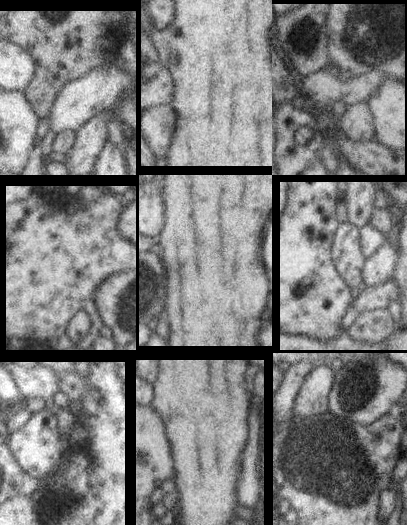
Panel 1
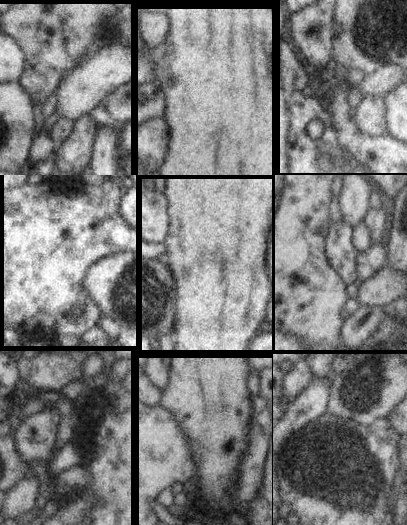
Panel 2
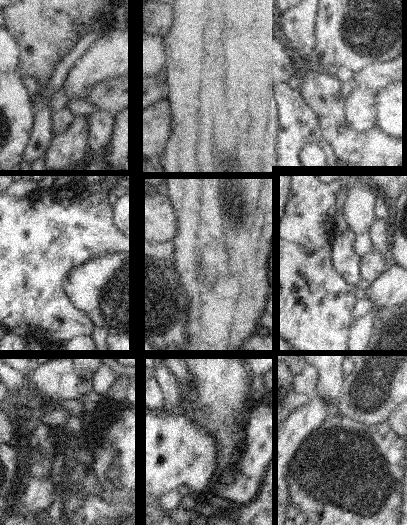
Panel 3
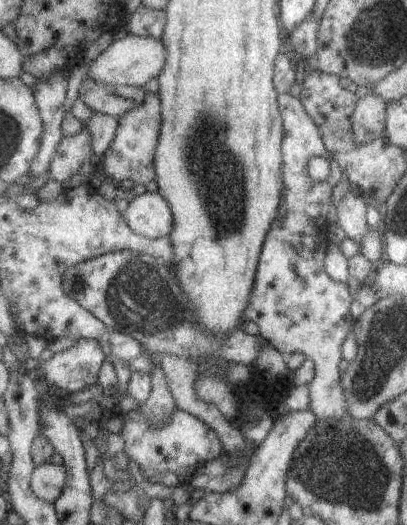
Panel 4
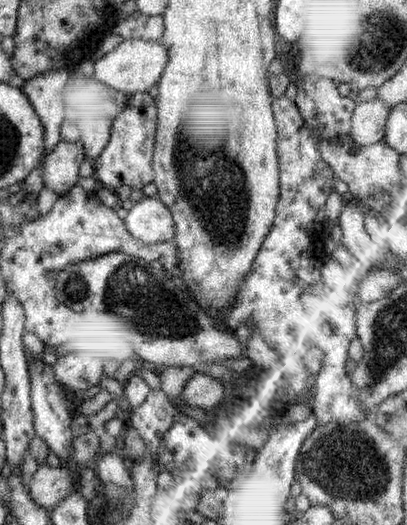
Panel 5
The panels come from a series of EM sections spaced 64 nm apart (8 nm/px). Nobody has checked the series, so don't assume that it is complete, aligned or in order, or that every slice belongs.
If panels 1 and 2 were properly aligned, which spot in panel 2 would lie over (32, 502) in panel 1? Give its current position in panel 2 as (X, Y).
(38, 491)

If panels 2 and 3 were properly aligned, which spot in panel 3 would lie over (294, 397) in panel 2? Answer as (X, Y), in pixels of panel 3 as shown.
(299, 398)

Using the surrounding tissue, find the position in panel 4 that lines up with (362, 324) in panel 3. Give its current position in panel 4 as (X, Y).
(353, 323)

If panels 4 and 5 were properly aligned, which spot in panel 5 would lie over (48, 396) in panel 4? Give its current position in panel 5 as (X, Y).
(45, 400)

